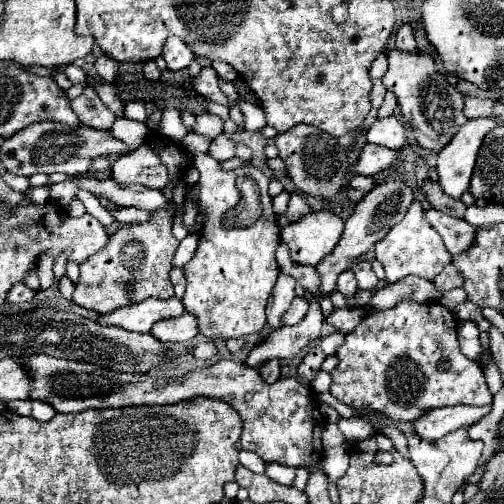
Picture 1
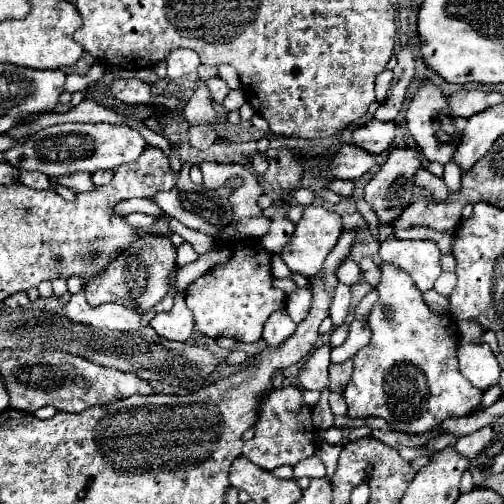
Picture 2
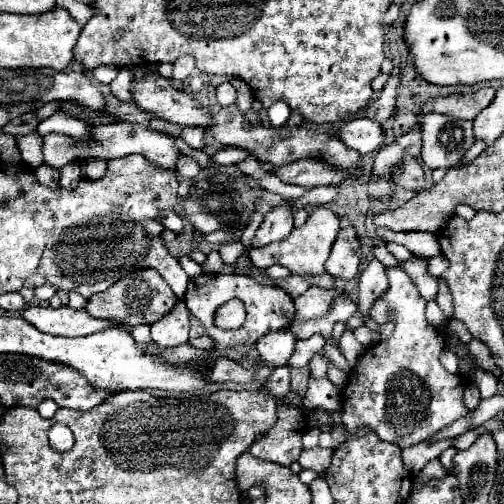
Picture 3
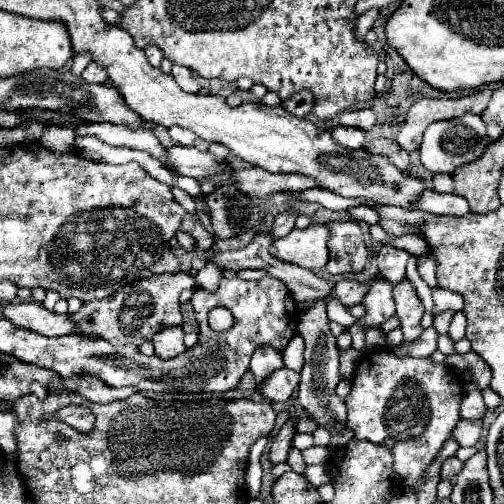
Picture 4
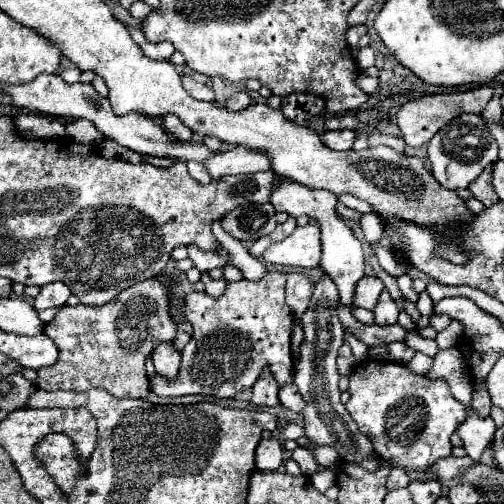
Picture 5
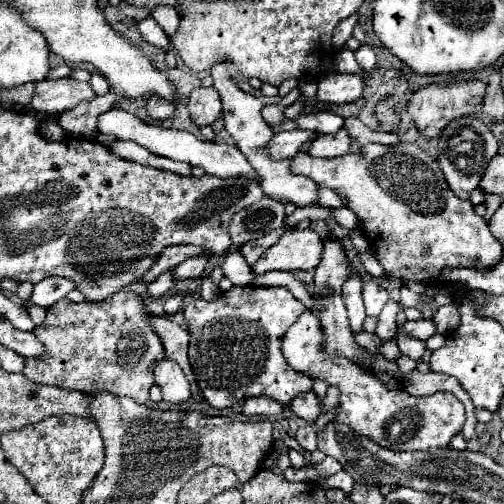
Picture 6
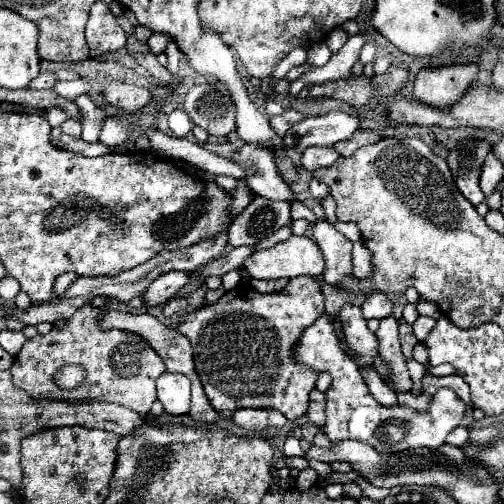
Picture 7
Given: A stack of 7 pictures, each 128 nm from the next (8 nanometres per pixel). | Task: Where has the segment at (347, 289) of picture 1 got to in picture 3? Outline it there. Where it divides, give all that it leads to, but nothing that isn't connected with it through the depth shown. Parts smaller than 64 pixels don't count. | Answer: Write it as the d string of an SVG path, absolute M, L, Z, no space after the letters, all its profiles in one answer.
M342 228L330 258L326 260L326 272L334 278L344 278L344 280L352 280L358 274L358 266L360 266L360 244L356 238L356 230L354 228Z

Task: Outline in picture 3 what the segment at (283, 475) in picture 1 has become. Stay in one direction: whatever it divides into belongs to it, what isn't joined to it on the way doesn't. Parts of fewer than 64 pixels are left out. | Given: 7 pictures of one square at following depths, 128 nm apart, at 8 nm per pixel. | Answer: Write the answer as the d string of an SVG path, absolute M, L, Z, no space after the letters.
M312 448L312 450L304 450L298 458L298 464L304 470L314 470L318 476L324 476L324 472L328 470L332 460L332 450L324 450L324 448Z

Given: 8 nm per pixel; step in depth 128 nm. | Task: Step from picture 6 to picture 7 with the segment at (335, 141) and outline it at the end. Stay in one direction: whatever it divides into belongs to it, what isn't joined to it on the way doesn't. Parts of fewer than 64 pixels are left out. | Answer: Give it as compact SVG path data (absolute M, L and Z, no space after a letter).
M328 146L328 148L306 148L302 152L302 158L300 158L300 168L306 168L306 170L316 170L316 168L326 168L330 164L334 164L334 160L338 160L340 154L336 152L334 146Z

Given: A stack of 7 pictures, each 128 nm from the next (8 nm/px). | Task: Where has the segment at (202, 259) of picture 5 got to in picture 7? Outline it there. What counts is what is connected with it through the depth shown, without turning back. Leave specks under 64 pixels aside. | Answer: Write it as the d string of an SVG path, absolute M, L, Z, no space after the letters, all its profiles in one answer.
M180 270L166 272L166 274L158 276L158 278L146 288L146 292L144 292L142 296L144 296L144 300L148 302L148 306L164 304L164 302L170 300L184 284L188 284L188 280L190 280L190 272L180 272Z

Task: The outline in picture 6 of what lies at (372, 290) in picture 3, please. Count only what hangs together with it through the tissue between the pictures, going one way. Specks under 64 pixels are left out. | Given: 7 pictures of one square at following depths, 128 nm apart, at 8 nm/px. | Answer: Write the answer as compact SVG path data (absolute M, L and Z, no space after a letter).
M388 300L388 304L382 308L382 312L378 316L378 328L376 328L376 334L380 336L380 340L392 340L394 338L398 310L400 310L400 306L394 300Z

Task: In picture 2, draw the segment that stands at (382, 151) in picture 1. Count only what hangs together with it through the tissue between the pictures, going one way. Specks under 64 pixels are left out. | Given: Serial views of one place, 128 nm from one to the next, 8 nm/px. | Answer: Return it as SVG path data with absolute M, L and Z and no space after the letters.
M356 144L342 146L330 166L330 176L342 180L356 180L364 176L376 164L376 154L364 152L364 148Z

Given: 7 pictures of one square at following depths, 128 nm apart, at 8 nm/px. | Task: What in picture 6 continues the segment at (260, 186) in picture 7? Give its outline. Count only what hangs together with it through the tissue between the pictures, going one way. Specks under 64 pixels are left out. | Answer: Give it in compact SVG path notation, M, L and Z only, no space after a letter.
M120 108L108 110L108 112L98 116L98 130L102 134L112 134L116 140L132 140L132 142L144 146L146 150L150 150L152 154L158 154L158 156L164 156L170 160L188 162L190 166L200 166L200 168L204 168L206 174L214 174L214 176L222 176L222 178L224 176L228 176L228 178L246 176L246 178L258 180L258 174L254 172L254 168L248 164L246 156L236 146L226 144L226 142L206 142L206 140L200 140L198 136L194 136L190 132L146 124L136 114L120 110Z

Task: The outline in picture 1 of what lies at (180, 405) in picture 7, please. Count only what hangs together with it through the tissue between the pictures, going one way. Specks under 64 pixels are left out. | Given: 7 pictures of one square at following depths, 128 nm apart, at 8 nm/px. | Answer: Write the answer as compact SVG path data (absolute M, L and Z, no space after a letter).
M192 314L160 320L152 326L152 336L160 342L188 342L200 332L198 320Z

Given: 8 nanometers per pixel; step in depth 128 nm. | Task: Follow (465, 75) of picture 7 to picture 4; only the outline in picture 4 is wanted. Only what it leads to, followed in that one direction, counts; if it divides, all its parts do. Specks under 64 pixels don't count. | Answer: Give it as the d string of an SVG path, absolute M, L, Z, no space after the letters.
M484 88L472 96L462 98L420 98L406 116L404 126L400 128L396 142L406 150L414 152L420 146L424 130L438 120L452 120L458 116L464 116L468 112L482 114L482 110L488 106L488 100L492 96L492 90Z

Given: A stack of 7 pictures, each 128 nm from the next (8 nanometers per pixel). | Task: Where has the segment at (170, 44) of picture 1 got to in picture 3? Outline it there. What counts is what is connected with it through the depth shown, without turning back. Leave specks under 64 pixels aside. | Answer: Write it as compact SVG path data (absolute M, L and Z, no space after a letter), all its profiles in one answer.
M180 56L180 60L174 62L174 80L186 80L190 78L190 74L196 70L196 60L192 60L192 56Z

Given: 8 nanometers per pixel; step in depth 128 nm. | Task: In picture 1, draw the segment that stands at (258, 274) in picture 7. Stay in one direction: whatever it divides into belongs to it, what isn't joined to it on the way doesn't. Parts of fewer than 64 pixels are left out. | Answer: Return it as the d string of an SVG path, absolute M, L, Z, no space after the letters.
M316 210L282 230L282 240L298 264L316 266L340 242L344 220L332 210Z

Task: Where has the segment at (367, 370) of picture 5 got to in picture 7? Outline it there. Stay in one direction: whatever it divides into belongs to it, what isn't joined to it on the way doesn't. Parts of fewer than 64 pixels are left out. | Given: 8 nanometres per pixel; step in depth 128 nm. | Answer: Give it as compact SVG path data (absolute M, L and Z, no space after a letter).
M320 316L316 324L304 328L300 340L296 342L296 364L302 368L312 368L314 372L330 374L332 384L326 390L326 436L330 442L336 440L360 440L372 444L378 452L396 452L396 450L412 450L412 448L438 448L446 442L446 436L462 424L466 404L452 390L438 390L432 396L428 410L414 410L398 404L396 408L382 406L370 392L366 382L360 376L356 364L340 352L338 336L328 322L326 316Z

